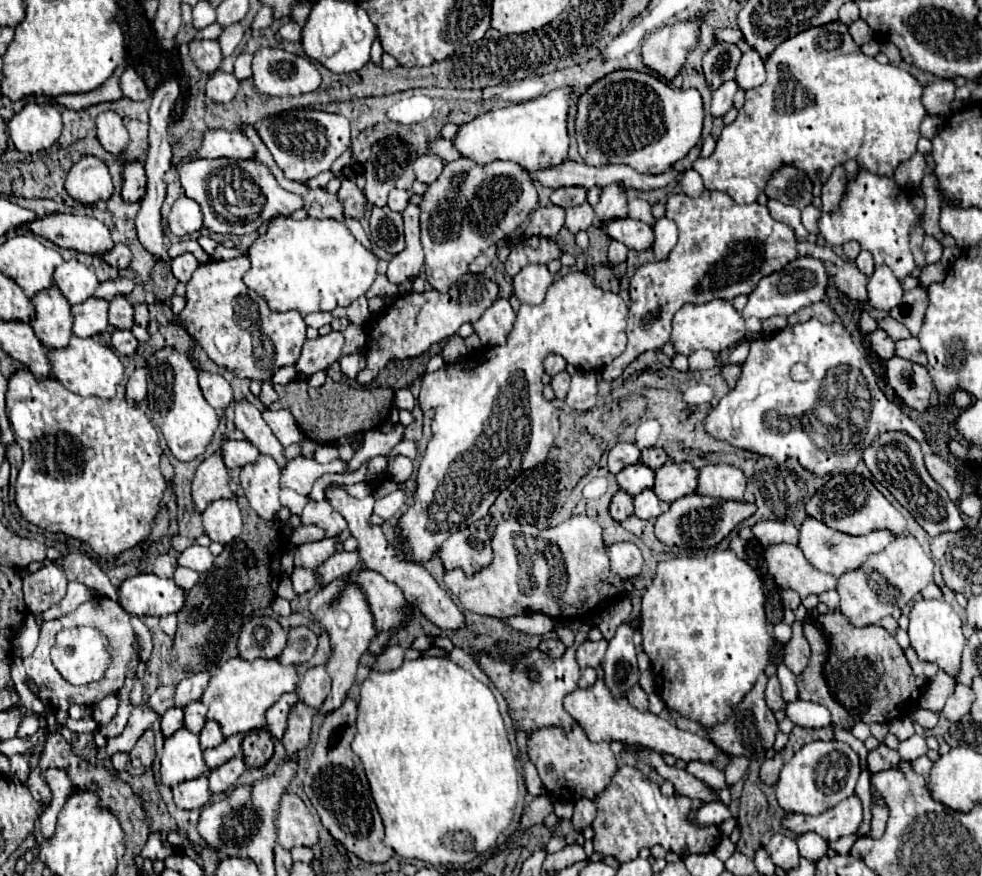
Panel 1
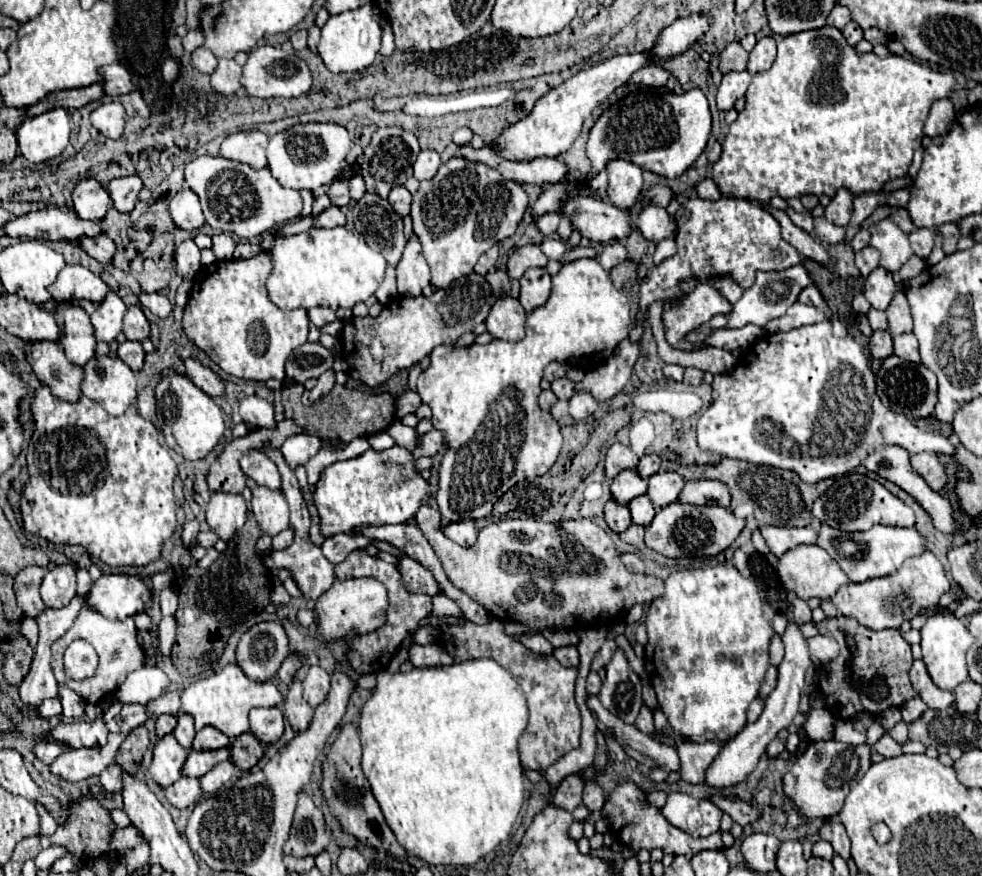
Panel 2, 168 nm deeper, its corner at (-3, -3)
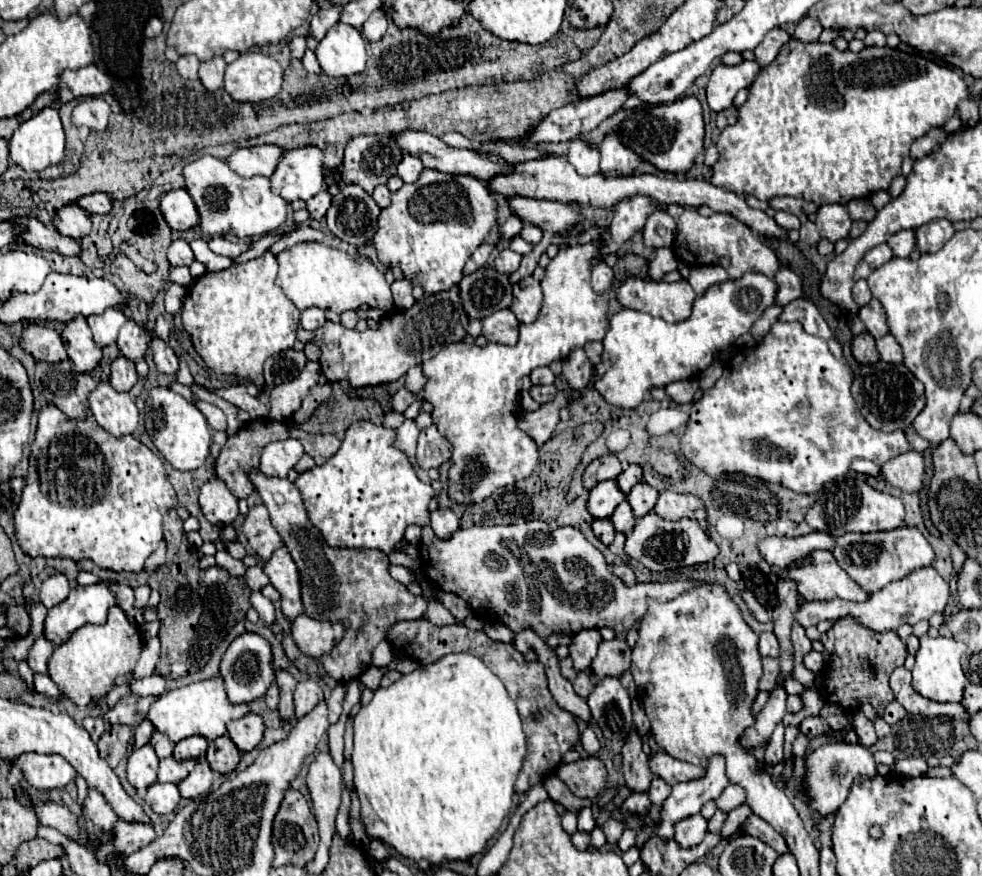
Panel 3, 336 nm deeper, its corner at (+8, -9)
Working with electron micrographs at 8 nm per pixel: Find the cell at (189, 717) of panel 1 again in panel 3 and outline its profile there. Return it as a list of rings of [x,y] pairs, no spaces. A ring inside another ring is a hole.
[[[154,732],[148,744],[154,748],[158,758],[168,758],[174,752],[174,744],[168,738],[164,738],[164,734],[160,734],[160,732]]]

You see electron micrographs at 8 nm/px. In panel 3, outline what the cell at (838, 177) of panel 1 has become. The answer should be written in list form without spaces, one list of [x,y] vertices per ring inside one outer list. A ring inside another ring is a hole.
[[[824,204],[816,214],[816,228],[822,238],[836,242],[840,238],[848,238],[852,226],[852,218],[842,204]]]

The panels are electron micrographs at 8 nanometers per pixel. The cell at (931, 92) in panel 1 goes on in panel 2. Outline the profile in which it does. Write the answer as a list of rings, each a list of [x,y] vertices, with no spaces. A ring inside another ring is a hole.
[[[941,98],[941,100],[935,100],[931,110],[929,110],[929,118],[925,122],[925,136],[941,136],[941,134],[947,134],[951,124],[955,120],[955,108],[953,108],[953,102],[951,98]]]

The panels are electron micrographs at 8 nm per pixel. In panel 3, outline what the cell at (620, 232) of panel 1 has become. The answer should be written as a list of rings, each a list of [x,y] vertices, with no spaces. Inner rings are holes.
[[[526,196],[508,198],[512,214],[520,220],[538,226],[544,232],[562,232],[578,224],[580,214],[576,214],[568,204],[552,200],[532,200]]]

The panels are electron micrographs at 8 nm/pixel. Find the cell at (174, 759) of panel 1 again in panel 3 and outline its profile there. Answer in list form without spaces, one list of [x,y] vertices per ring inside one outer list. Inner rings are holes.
[[[144,744],[142,748],[134,748],[134,752],[128,756],[126,778],[138,792],[142,792],[148,786],[152,786],[152,782],[158,780],[156,766],[158,766],[156,752],[152,750],[152,746]]]

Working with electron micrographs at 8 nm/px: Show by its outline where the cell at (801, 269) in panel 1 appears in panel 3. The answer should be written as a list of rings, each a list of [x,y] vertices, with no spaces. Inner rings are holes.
[[[748,272],[740,280],[710,286],[694,300],[690,316],[676,324],[632,308],[622,308],[610,318],[608,332],[602,340],[602,364],[594,366],[594,374],[600,378],[588,386],[598,390],[608,404],[634,410],[646,400],[652,388],[664,388],[704,372],[714,362],[716,350],[732,346],[738,336],[748,332],[762,312],[774,304],[774,298],[776,282],[760,272]]]

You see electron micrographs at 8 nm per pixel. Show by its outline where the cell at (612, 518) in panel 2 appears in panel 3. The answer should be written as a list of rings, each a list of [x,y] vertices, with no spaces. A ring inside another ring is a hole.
[[[594,520],[592,526],[594,526],[594,534],[596,534],[596,538],[598,538],[602,544],[610,546],[612,540],[614,540],[614,534],[616,534],[612,522],[610,522],[610,520]]]

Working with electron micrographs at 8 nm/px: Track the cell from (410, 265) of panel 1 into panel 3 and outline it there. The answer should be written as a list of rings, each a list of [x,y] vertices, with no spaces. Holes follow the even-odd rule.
[[[396,280],[392,284],[392,294],[394,294],[394,304],[400,310],[406,310],[414,304],[414,296],[412,296],[412,282],[408,280]]]

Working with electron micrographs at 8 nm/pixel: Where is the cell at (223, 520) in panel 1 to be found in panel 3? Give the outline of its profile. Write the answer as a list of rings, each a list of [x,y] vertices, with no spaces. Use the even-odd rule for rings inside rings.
[[[220,478],[208,480],[200,488],[200,508],[210,524],[228,526],[238,516],[238,498]]]

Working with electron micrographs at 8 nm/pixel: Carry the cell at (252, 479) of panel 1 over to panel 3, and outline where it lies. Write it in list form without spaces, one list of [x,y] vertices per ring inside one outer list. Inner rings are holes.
[[[264,504],[250,508],[250,512],[248,512],[246,520],[244,520],[242,532],[244,532],[246,540],[248,540],[248,546],[250,546],[264,562],[268,562],[270,556],[272,556],[272,552],[282,546],[282,538],[280,538],[280,534],[274,530],[274,526],[270,524],[268,510],[266,510]]]

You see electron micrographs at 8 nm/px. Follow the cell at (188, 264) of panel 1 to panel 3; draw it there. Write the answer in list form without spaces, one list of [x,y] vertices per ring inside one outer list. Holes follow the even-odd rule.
[[[174,240],[168,248],[168,262],[170,266],[190,266],[194,262],[190,244],[186,240]]]

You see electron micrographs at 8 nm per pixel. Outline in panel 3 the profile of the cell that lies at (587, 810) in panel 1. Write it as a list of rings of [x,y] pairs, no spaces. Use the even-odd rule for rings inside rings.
[[[582,758],[558,768],[558,778],[580,798],[596,798],[606,784],[606,768],[600,758]]]

